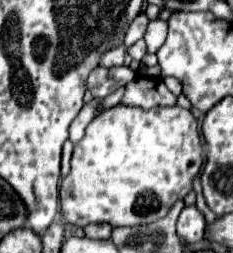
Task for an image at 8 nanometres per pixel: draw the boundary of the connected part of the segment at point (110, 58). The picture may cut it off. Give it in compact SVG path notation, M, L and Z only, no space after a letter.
M124 44L108 50L108 52L102 56L102 60L100 60L102 66L120 66L122 62L124 62Z

